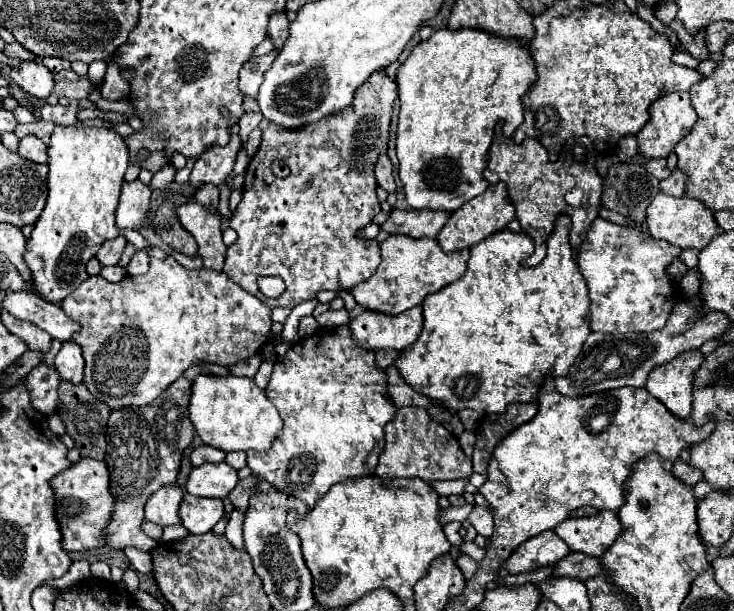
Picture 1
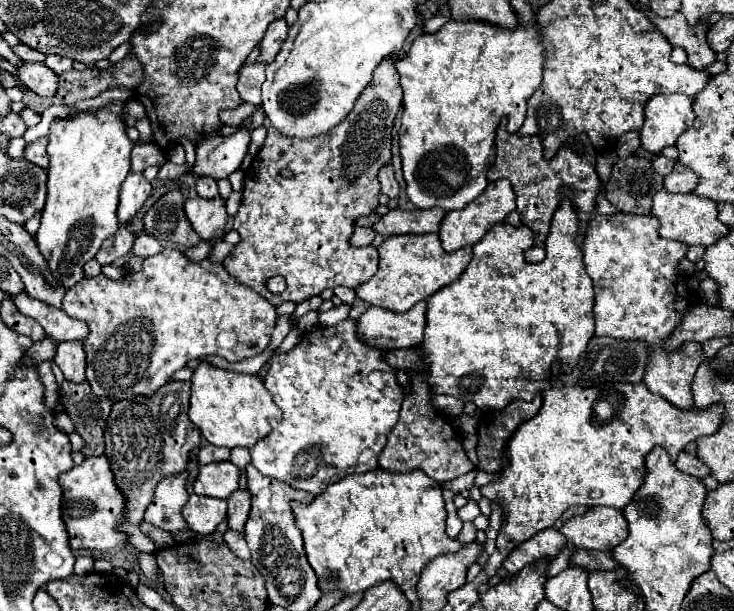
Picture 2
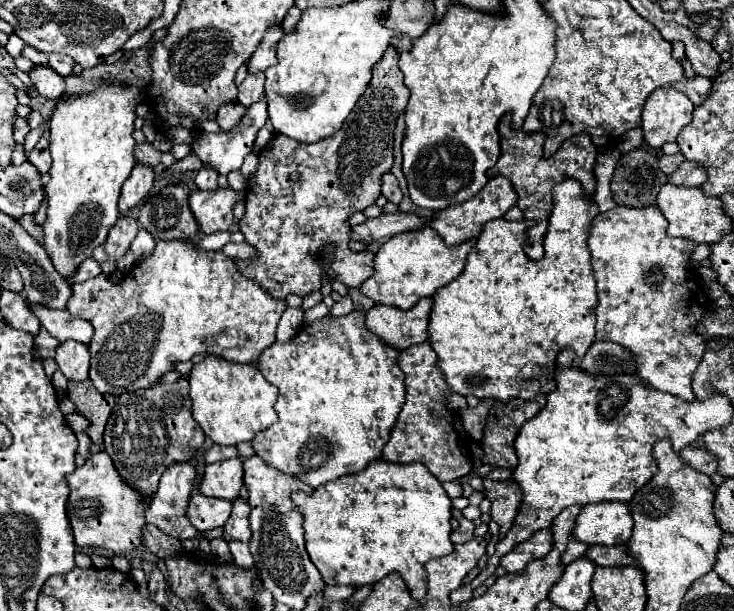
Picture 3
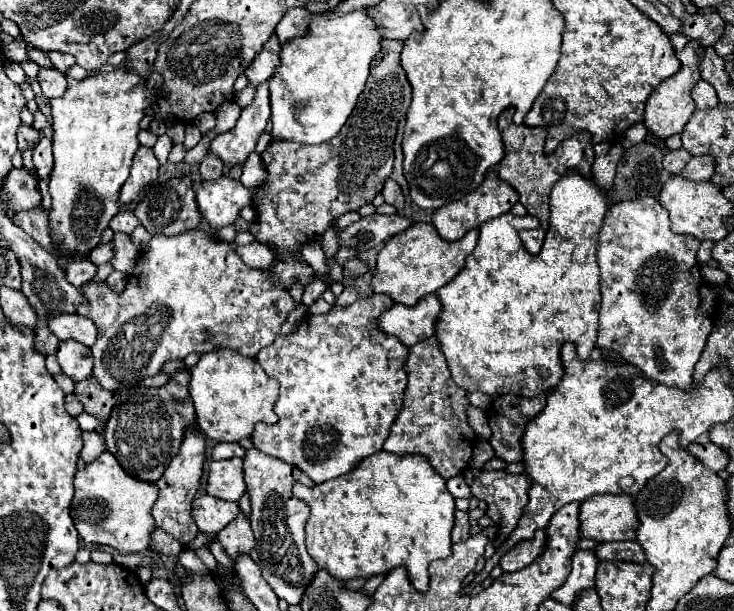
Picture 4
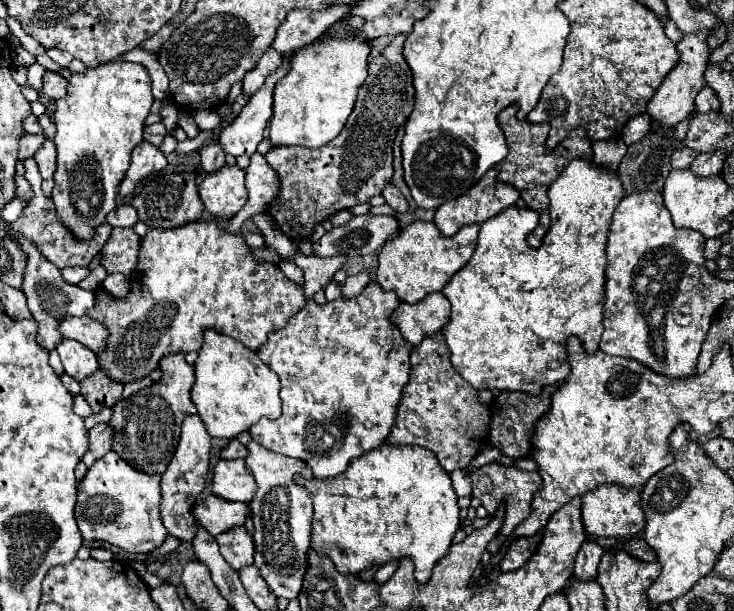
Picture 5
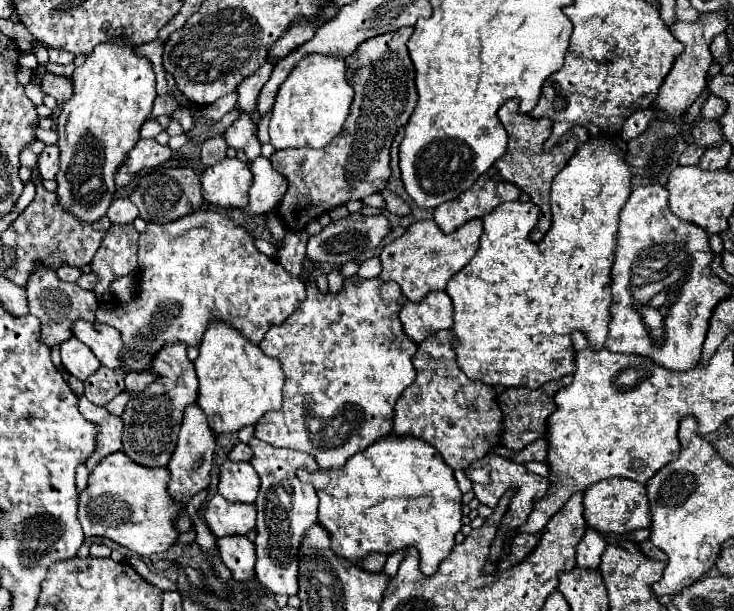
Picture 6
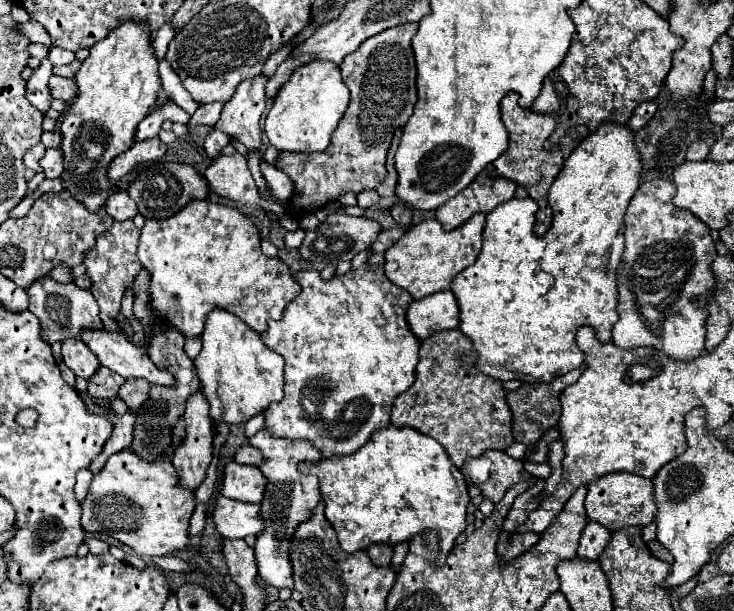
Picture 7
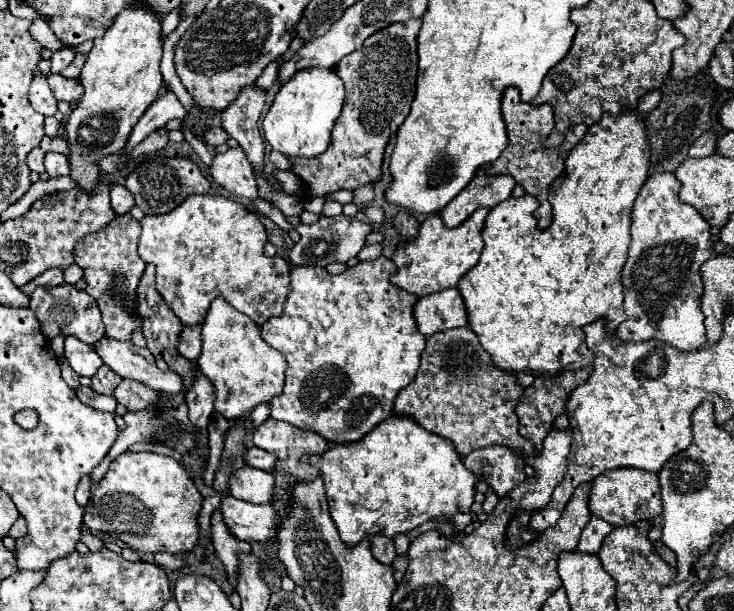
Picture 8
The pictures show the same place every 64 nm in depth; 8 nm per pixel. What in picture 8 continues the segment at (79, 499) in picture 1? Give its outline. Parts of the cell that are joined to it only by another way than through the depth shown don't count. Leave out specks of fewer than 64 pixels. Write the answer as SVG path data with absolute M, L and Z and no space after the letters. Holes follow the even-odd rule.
M124 452L120 454L116 460L112 460L106 476L98 482L98 484L92 484L92 494L90 494L90 500L84 508L84 526L88 530L100 530L100 532L106 532L118 540L122 540L124 544L128 544L132 550L138 550L138 552L144 552L144 554L156 554L156 552L170 552L170 554L184 554L188 550L192 550L198 542L198 532L200 532L200 526L196 522L198 518L198 510L200 510L200 504L202 504L202 494L198 492L198 488L194 486L192 480L188 480L188 476L184 476L184 470L180 468L180 464L176 464L174 458L168 458L168 456L160 456L160 454L154 454L154 452Z

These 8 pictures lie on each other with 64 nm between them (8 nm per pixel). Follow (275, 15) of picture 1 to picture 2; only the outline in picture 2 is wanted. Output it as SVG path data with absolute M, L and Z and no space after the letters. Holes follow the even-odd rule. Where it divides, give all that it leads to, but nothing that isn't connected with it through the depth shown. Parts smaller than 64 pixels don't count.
M284 18L274 20L274 22L268 26L268 30L266 30L264 40L260 42L262 54L258 56L258 60L262 60L262 62L272 62L272 60L276 58L276 54L280 52L280 46L282 46L282 42L286 40L286 36L288 36L288 24L286 24L286 20L284 20Z

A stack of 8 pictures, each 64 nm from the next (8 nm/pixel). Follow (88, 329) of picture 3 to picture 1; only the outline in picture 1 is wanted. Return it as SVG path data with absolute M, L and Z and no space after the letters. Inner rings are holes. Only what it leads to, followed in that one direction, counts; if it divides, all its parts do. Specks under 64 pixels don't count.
M4 290L2 298L2 308L16 316L18 320L30 322L44 332L48 332L52 338L66 342L72 338L74 332L80 330L80 326L64 314L64 310L58 304L48 304L42 302L34 292L30 290Z

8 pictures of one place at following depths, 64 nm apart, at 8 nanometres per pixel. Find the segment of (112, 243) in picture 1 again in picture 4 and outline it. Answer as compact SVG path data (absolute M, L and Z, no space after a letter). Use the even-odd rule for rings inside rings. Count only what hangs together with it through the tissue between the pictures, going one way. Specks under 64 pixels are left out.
M120 210L120 212L112 218L110 230L112 230L112 232L122 232L122 234L128 234L128 236L130 236L138 224L140 224L140 222L136 220L136 216L134 216L132 210ZM106 242L106 244L100 244L100 246L96 246L96 248L92 250L90 260L92 260L96 266L100 266L100 264L112 260L112 256L114 256L114 246L112 246L112 242Z

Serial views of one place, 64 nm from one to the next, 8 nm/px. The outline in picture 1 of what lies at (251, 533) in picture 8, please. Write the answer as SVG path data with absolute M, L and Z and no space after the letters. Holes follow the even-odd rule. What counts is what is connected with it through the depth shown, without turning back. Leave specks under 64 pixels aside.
M184 494L180 502L182 526L192 534L206 534L222 518L224 504L220 498L196 498Z

